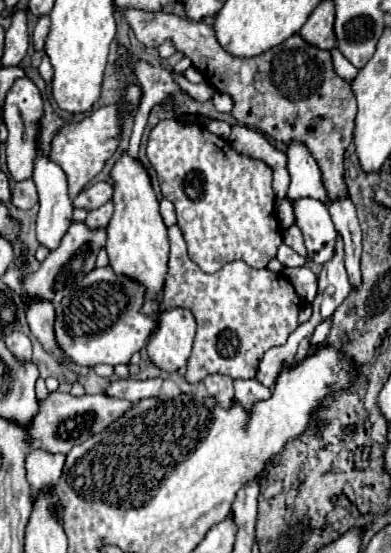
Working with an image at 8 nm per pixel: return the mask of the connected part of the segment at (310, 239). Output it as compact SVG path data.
M296 200L292 206L296 212L296 224L304 236L308 258L318 266L326 264L336 252L338 238L328 208L320 200Z

